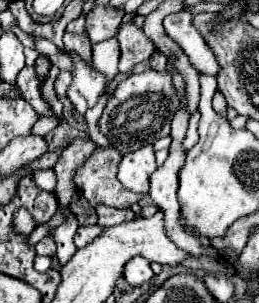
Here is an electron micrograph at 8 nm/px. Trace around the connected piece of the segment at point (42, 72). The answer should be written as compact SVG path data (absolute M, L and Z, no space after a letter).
M38 58L36 64L34 64L34 70L36 70L36 76L40 82L44 82L48 76L50 76L50 68L52 64L46 60L46 58Z

